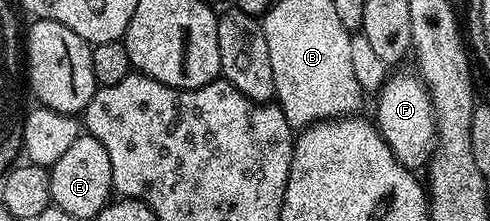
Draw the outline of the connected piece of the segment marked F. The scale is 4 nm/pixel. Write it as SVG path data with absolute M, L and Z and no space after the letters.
M393 72L378 92L376 117L374 124L386 139L390 151L407 169L420 171L432 159L432 150L436 148L436 116L432 110L432 100L428 88L415 72Z

